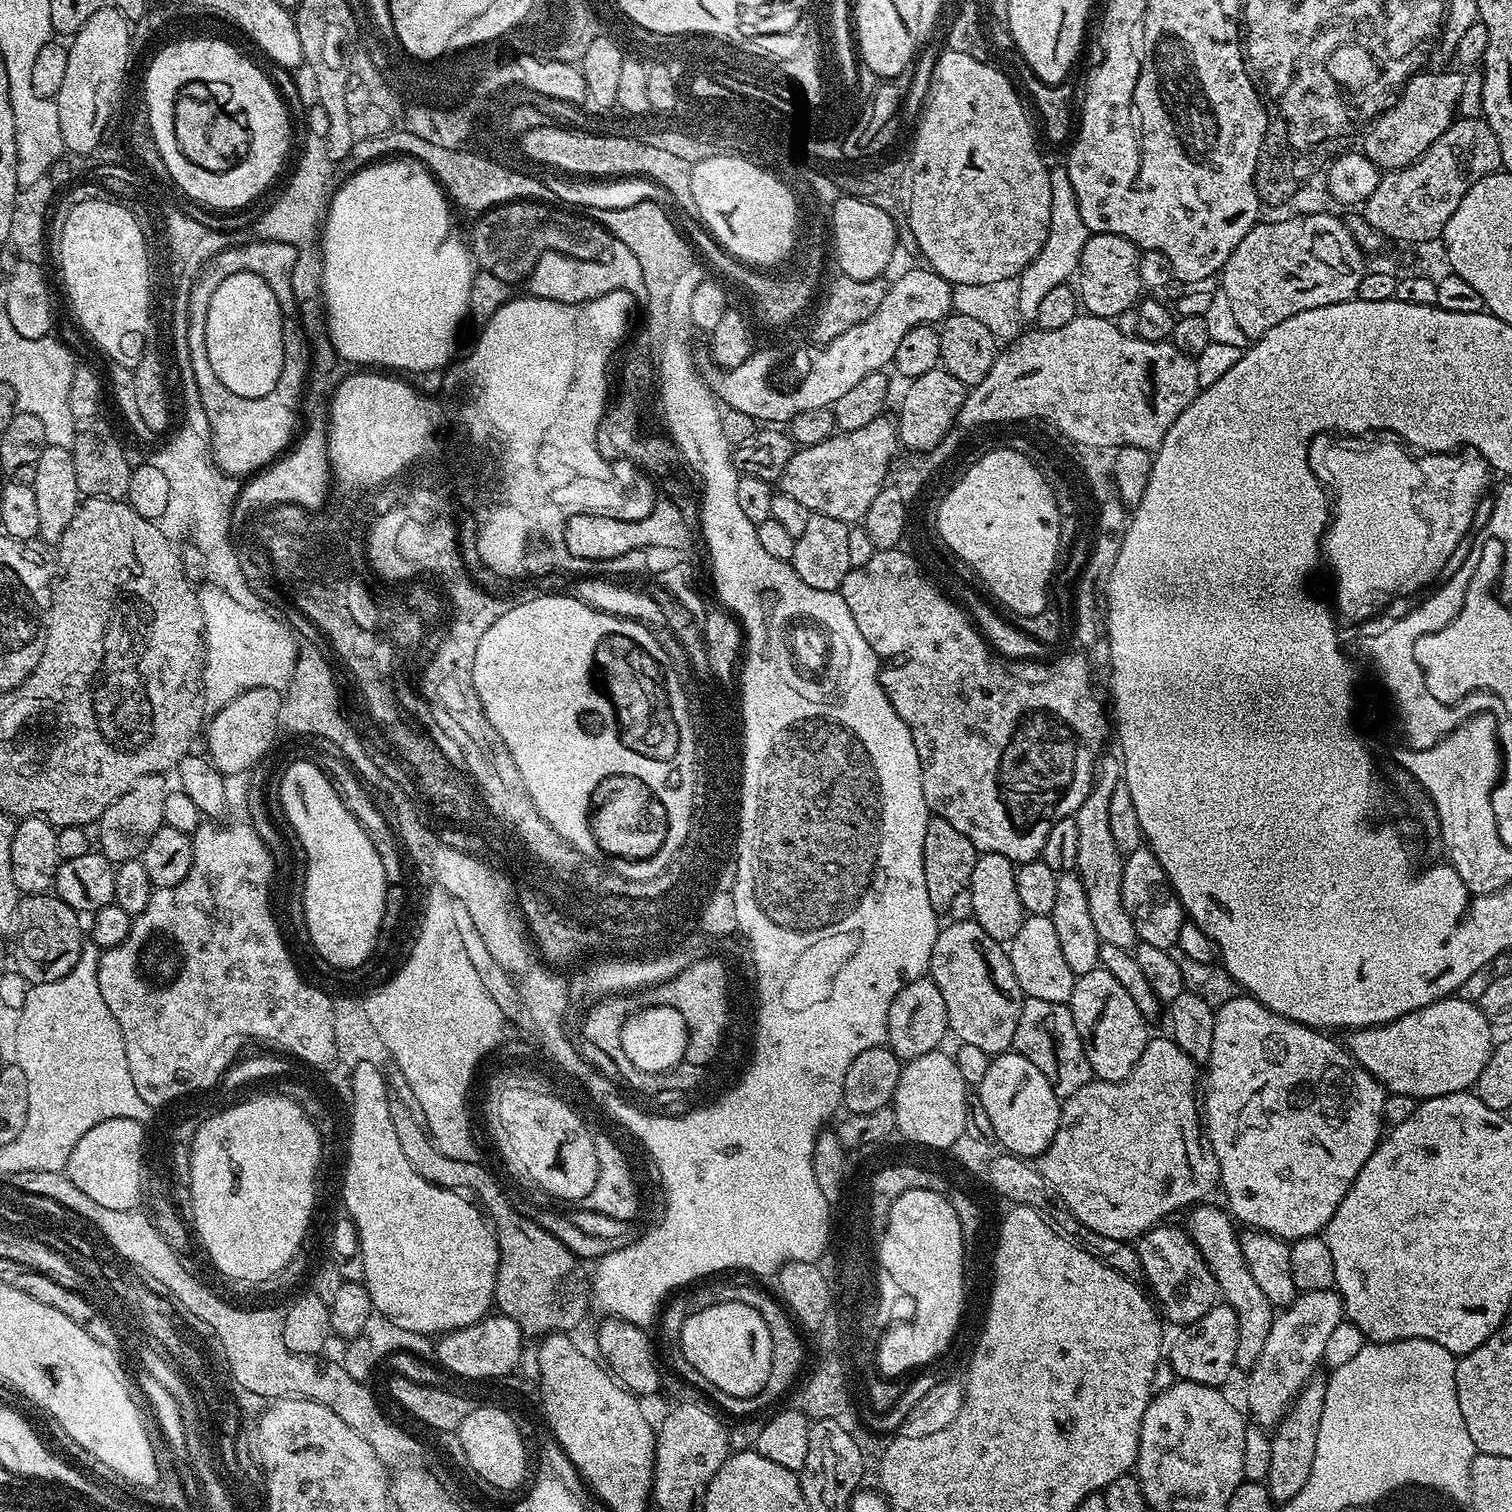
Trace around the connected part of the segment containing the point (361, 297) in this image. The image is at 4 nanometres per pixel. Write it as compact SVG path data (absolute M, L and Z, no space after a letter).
M388 158L383 162L370 163L349 175L344 181L346 181L344 185L340 184L335 189L327 217L322 224L322 307L326 313L327 334L332 340L335 355L339 359L349 360L352 364L377 364L376 368L380 370L405 368L408 372L416 372L419 368L440 368L445 363L444 368L452 360L450 358L452 351L456 348L456 335L460 332L460 323L468 316L468 299L474 275L474 262L465 241L463 244L459 234L452 229L453 209L450 207L450 200L441 187L440 181L423 163L413 158Z

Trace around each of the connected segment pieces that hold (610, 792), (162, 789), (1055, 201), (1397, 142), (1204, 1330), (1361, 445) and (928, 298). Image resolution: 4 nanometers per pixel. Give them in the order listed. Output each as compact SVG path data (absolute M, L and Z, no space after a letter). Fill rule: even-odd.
M636 774L630 778L610 778L596 792L598 816L594 824L592 838L598 838L595 847L608 858L619 858L630 862L635 856L648 856L658 842L666 846L670 840L670 812L668 808L656 808L656 802L664 802L658 790L644 774Z
M163 775L143 776L138 778L138 782L134 782L134 786L130 786L130 790L126 790L126 794L122 794L122 798L118 798L118 802L110 802L110 806L106 806L106 810L100 815L98 821L98 829L100 828L100 844L98 840L98 851L103 854L112 865L121 864L127 860L134 860L144 853L146 842L150 842L150 838L154 838L154 834L166 822L164 811L168 808L168 784Z
M1053 167L1048 177L1050 178L1050 230L1046 234L1046 242L1038 258L1034 258L1034 262L1026 266L1026 270L1018 277L1020 283L1018 310L1021 317L1028 322L1035 321L1038 306L1047 292L1054 290L1054 286L1069 283L1077 275L1082 258L1082 246L1086 246L1090 235L1086 222L1082 220L1078 198L1074 186L1071 185L1067 167Z
M1421 70L1411 77L1399 93L1400 101L1398 96L1395 103L1372 126L1367 145L1370 162L1374 162L1377 168L1391 170L1410 166L1418 157L1426 154L1431 144L1457 119L1465 73L1460 70L1428 71Z
M1218 1302L1202 1318L1193 1324L1183 1325L1179 1329L1176 1341L1166 1352L1166 1359L1173 1366L1177 1380L1189 1380L1205 1384L1211 1388L1220 1388L1231 1378L1236 1368L1238 1350L1238 1318L1226 1302Z
M1360 434L1315 436L1308 443L1308 461L1313 474L1335 480L1335 485L1340 487L1338 515L1328 549L1339 569L1340 604L1343 604L1340 616L1346 620L1370 619L1396 595L1408 596L1426 587L1447 566L1448 559L1455 554L1456 547L1476 520L1490 473L1488 461L1475 450L1413 454L1395 439L1365 438Z
M917 266L910 270L910 274L891 281L885 287L882 306L878 306L878 310L874 310L870 318L858 322L858 326L850 326L846 334L838 334L838 338L834 338L829 344L807 342L808 344L772 344L769 348L757 347L740 366L707 373L708 386L721 405L742 410L742 414L750 414L757 422L791 422L795 416L802 414L802 410L827 408L835 404L838 398L842 398L842 394L846 394L858 382L862 382L866 374L887 369L892 364L894 350L898 350L904 335L910 334L910 330L914 330L919 324L935 325L953 311L952 292L953 285L949 284L946 278L942 278L927 266Z

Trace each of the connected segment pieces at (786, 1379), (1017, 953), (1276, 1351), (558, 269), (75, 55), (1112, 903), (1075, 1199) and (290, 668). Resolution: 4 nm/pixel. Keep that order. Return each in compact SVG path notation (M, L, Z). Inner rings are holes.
M700 1282L695 1286L689 1287L687 1290L677 1291L675 1295L663 1305L662 1315L658 1320L660 1332L666 1339L672 1340L672 1342L679 1341L680 1335L682 1334L682 1326L686 1322L686 1318L690 1318L690 1314L698 1314L698 1310L706 1310L706 1306L718 1306L722 1302L742 1302L746 1306L758 1310L758 1314L762 1314L762 1318L770 1330L770 1338L772 1339L772 1373L770 1374L770 1378L766 1382L764 1389L756 1396L745 1396L741 1398L731 1396L725 1392L719 1393L718 1396L721 1406L728 1412L756 1414L754 1412L760 1412L767 1404L774 1403L775 1400L795 1382L796 1375L799 1374L800 1367L804 1364L804 1344L800 1341L799 1336L801 1333L798 1331L793 1317L785 1311L781 1301L777 1299L775 1295L773 1295L774 1297L767 1296L762 1289L751 1288L748 1284L708 1283L712 1282Z
M1028 916L1022 922L1022 930L1010 941L1007 949L1010 962L1014 966L1014 974L1018 978L1018 986L1025 997L1042 998L1042 1002L1058 1002L1067 1004L1072 996L1074 975L1062 956L1057 931L1050 916Z
M1335 1289L1299 1293L1286 1309L1281 1309L1272 1321L1269 1337L1262 1346L1258 1362L1249 1369L1246 1402L1257 1425L1270 1428L1278 1424L1293 1398L1309 1377L1315 1375L1326 1344L1344 1320L1344 1304Z
M547 252L538 258L534 270L528 275L526 281L527 290L538 299L552 299L562 303L585 303L587 300L598 298L600 295L621 288L629 291L636 302L643 301L644 295L640 293L642 282L642 265L638 258L627 254L613 255L611 259L583 260L567 256L561 252ZM612 260L612 261L611 261ZM609 262L609 264L607 264Z
M111 6L99 8L94 14L90 14L90 20L82 30L78 30L76 35L71 37L67 45L68 57L66 58L66 79L62 82L62 90L54 97L58 110L58 126L62 128L65 139L71 145L69 152L73 148L79 149L79 154L90 148L92 144L103 145L104 139L100 137L100 128L108 128L105 123L109 101L112 100L112 93L116 90L122 77L129 75L128 63L134 57L131 46L130 22L118 10Z
M1101 755L1090 794L1075 815L1078 822L1078 862L1075 869L1083 882L1091 921L1094 922L1098 938L1110 946L1123 948L1135 945L1138 937L1134 922L1130 914L1126 914L1126 906L1122 902L1124 856L1118 846L1114 846L1114 837L1110 835L1110 798L1122 783L1122 764L1115 755L1108 755Z
M1153 1035L1149 1039L1146 1050L1142 1050L1142 1058L1134 1066L1132 1073L1124 1080L1097 1080L1093 1079L1089 1084L1067 1097L1061 1105L1059 1128L1055 1132L1050 1146L1046 1148L1035 1161L1035 1168L1046 1178L1065 1206L1084 1226L1090 1226L1090 1230L1098 1230L1098 1234L1106 1234L1106 1238L1118 1238L1129 1242L1135 1241L1144 1235L1149 1228L1156 1227L1171 1214L1175 1208L1187 1209L1195 1206L1208 1196L1212 1191L1217 1191L1220 1182L1220 1167L1218 1158L1212 1149L1212 1143L1207 1131L1202 1130L1202 1072L1198 1064L1187 1056L1176 1045L1175 1041L1167 1035Z
M211 582L205 583L203 587L199 589L198 595L200 597L200 605L202 606L202 618L204 619L204 647L206 649L204 653L204 707L209 713L215 714L221 712L224 707L230 702L234 702L234 698L238 698L244 692L254 690L263 681L284 684L284 681L291 683L295 674L295 666L297 660L298 640L295 635L283 623L281 625L272 616L267 616L264 610L260 608L247 609L246 606L242 606L241 603L234 602L233 598L230 598L226 591L220 590L218 586Z

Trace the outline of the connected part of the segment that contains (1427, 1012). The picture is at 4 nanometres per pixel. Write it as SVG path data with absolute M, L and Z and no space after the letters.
M1453 994L1444 997L1443 1000L1436 1000L1430 1006L1422 1006L1410 1014L1402 1014L1397 1020L1392 1020L1388 1024L1375 1024L1373 1028L1357 1028L1349 1035L1352 1037L1346 1040L1346 1047L1350 1055L1352 1055L1352 1057L1385 1088L1385 1090L1391 1093L1391 1095L1413 1096L1418 1102L1423 1102L1435 1096L1445 1096L1446 1094L1454 1094L1455 1092L1467 1092L1475 1085L1478 1074L1482 1074L1482 1066L1486 1066L1486 1062L1490 1058L1494 1047L1494 1039L1492 1040L1492 1024L1493 1021L1480 1009L1479 1003L1462 1001L1457 995Z

